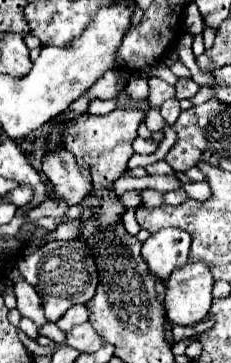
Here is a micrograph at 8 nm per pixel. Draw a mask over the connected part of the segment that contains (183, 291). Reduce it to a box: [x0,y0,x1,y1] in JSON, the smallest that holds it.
[166,262,214,326]

